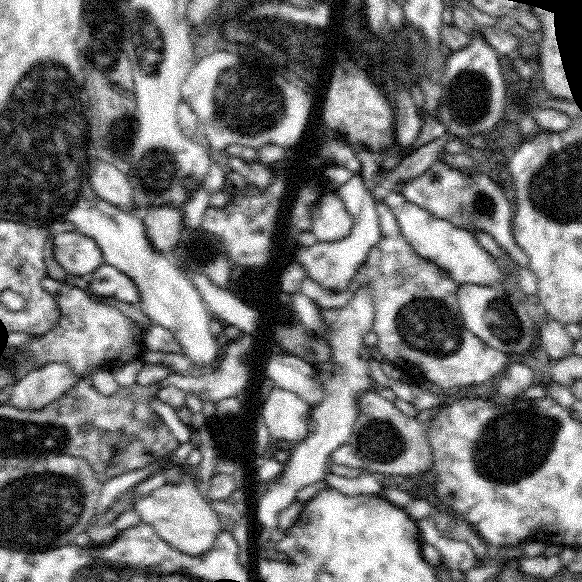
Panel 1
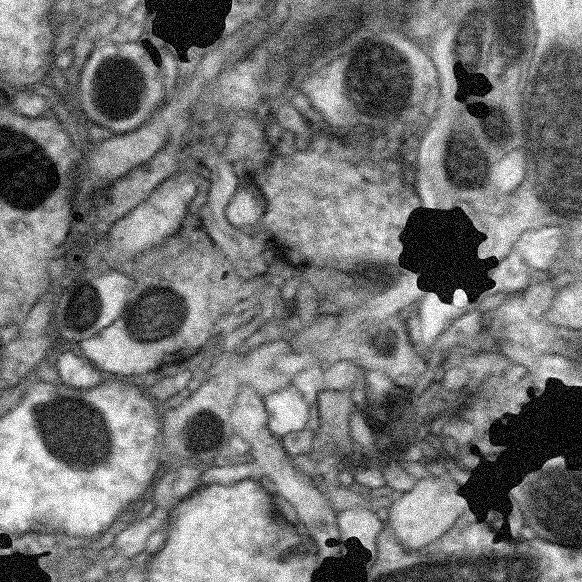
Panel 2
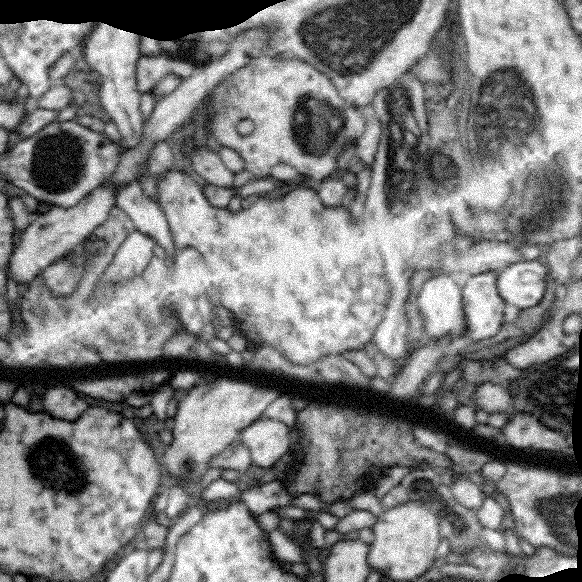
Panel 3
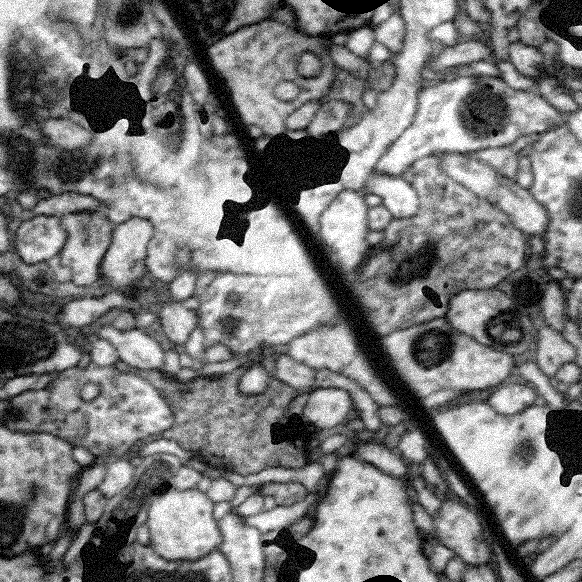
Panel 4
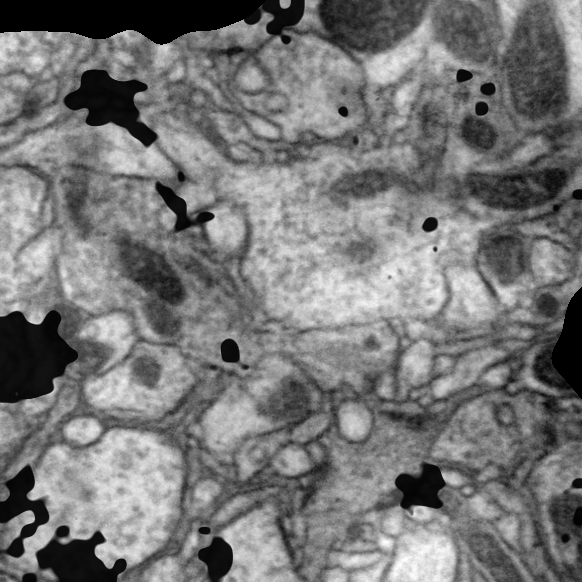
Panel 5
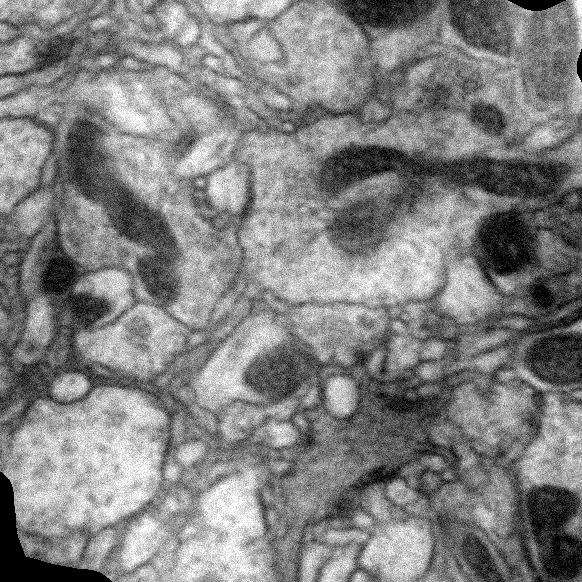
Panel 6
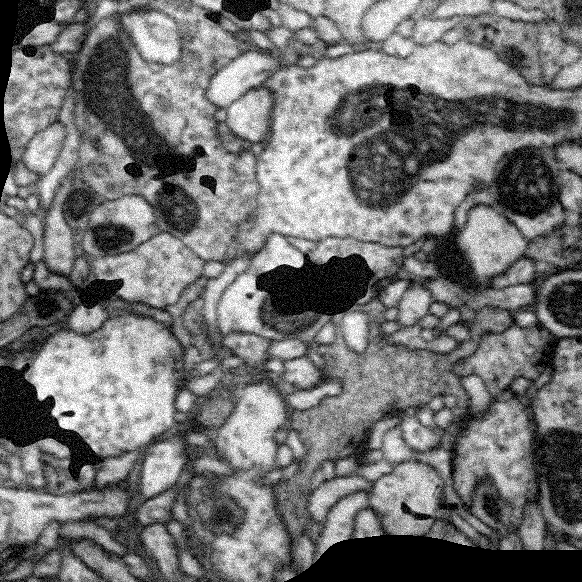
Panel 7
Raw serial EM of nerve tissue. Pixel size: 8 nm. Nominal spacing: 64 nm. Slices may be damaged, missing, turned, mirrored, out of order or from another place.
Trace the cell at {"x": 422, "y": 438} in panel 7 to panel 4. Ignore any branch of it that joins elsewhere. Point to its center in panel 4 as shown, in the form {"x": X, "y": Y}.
{"x": 185, "y": 479}

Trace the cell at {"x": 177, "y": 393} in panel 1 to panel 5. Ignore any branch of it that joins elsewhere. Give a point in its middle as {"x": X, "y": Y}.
{"x": 469, "y": 366}

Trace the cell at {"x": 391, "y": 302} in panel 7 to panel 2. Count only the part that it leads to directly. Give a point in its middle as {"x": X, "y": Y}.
{"x": 379, "y": 388}

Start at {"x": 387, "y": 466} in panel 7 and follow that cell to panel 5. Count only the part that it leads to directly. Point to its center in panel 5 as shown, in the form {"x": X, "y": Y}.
{"x": 348, "y": 561}

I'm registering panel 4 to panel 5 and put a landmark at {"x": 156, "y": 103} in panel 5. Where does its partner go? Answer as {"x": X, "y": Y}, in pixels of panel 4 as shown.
{"x": 409, "y": 80}

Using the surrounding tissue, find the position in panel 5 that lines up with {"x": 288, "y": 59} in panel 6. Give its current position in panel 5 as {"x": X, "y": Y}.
{"x": 276, "y": 88}

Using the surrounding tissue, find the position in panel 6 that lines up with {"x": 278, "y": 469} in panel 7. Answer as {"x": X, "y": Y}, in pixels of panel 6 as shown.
{"x": 267, "y": 534}

